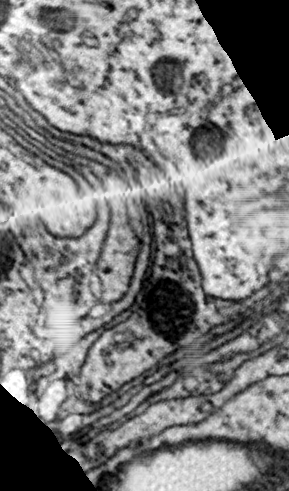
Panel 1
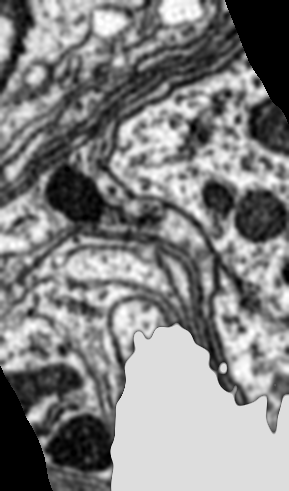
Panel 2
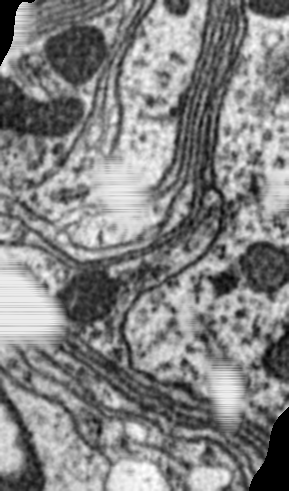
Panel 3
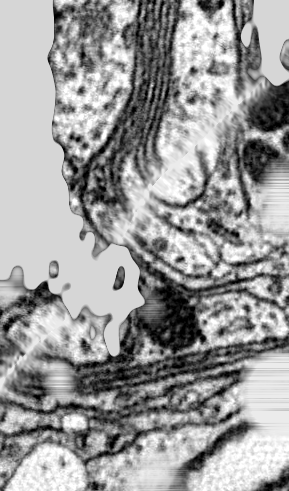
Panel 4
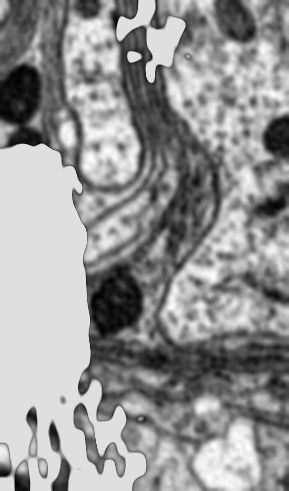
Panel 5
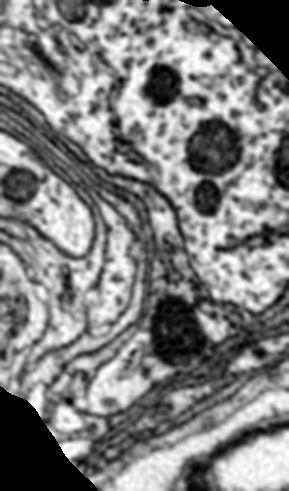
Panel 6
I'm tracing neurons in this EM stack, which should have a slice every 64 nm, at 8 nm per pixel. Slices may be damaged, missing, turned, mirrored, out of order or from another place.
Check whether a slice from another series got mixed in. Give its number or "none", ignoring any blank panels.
none

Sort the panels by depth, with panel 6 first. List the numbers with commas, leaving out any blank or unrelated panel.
6, 2, 3, 4, 1, 5

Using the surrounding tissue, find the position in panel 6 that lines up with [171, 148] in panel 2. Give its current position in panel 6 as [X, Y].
[235, 250]

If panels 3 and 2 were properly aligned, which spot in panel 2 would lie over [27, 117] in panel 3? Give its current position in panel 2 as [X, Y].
[35, 384]

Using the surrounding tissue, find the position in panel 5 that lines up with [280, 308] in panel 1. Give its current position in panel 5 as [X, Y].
[197, 380]

